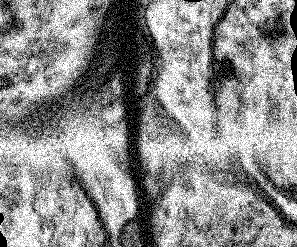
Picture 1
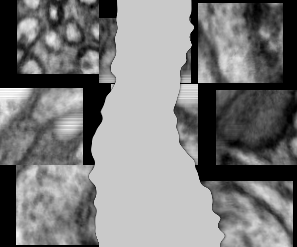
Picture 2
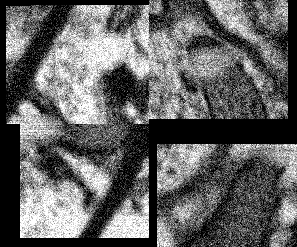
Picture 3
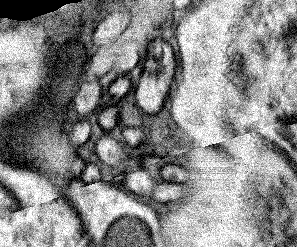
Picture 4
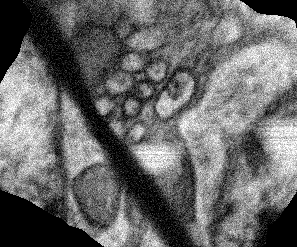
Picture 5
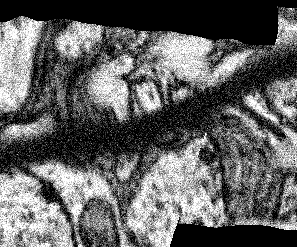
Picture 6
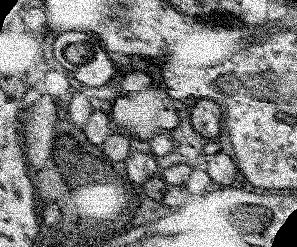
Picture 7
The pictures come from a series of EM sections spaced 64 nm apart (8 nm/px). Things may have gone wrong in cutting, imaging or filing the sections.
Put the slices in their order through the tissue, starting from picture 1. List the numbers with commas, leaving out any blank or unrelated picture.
1, 4, 5, 6, 3, 2, 7

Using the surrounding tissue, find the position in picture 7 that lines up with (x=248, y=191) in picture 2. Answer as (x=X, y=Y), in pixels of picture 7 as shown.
(x=158, y=234)

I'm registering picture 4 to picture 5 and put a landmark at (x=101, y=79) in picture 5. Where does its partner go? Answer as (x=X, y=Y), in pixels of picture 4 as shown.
(x=68, y=103)

